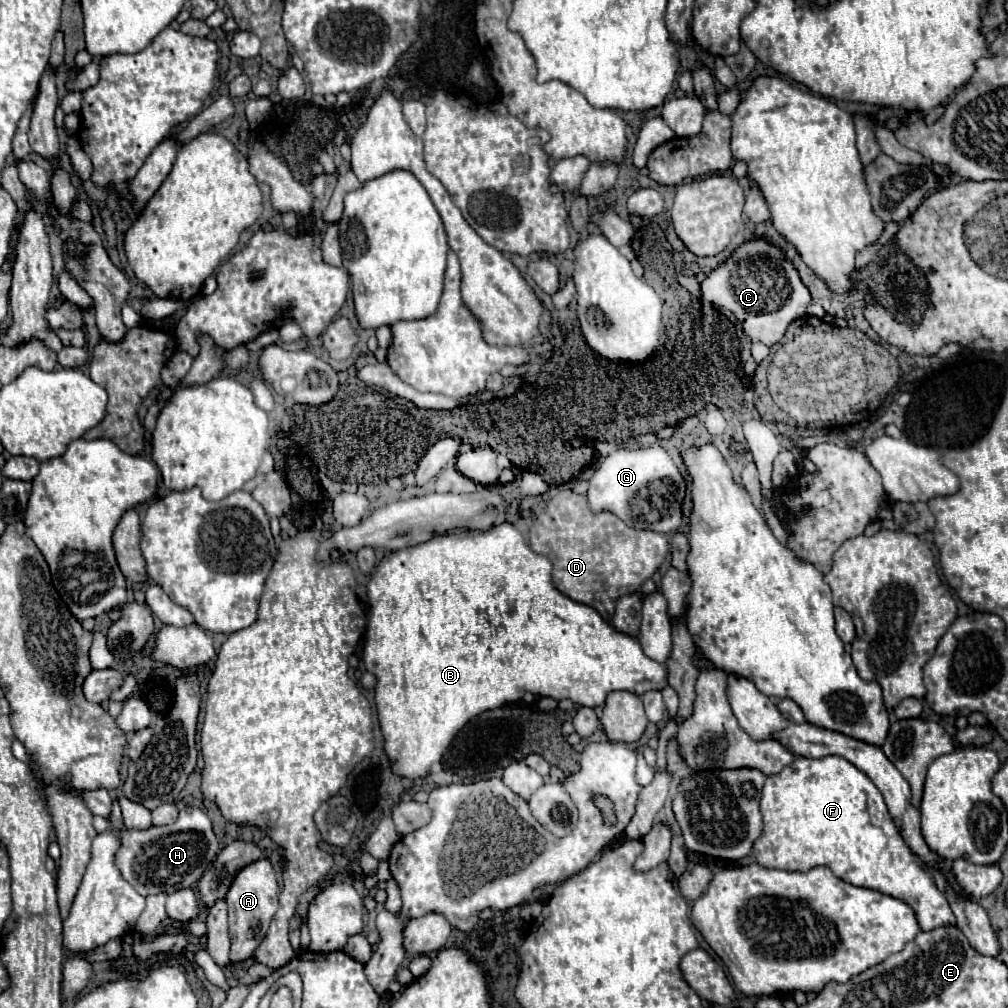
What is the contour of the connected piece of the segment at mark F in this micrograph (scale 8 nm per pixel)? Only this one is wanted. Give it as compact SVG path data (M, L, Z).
M798 756L780 774L766 778L760 810L764 832L752 848L752 856L760 866L786 872L808 872L816 866L828 866L844 882L882 890L910 902L922 930L954 924L946 896L904 844L882 794L846 758L824 756L814 760Z

